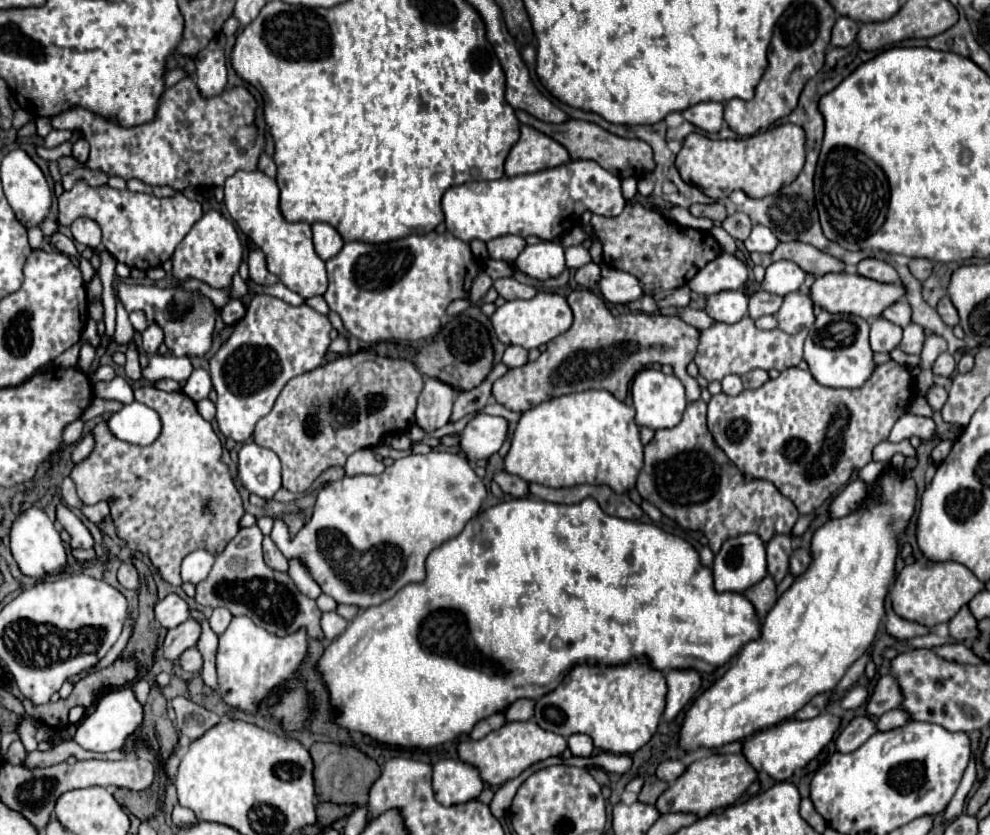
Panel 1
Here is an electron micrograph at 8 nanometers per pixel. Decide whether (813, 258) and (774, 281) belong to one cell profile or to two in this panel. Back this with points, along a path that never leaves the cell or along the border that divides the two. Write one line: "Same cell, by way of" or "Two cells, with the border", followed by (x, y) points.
Two cells, with the border (766, 268), (777, 261), (789, 260), (801, 267), (806, 274)

